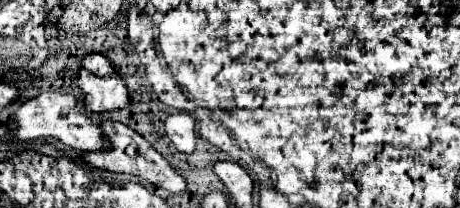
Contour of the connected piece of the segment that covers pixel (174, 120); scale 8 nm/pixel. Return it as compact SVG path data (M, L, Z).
M189 113L169 115L165 121L165 133L179 151L191 153L195 149L195 119Z

